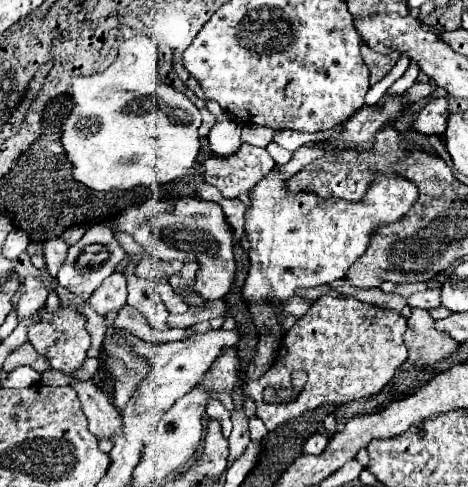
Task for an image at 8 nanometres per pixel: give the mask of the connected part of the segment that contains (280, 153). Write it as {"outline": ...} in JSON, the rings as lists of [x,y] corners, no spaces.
{"outline":[[[270,142],[270,144],[266,146],[266,150],[270,152],[270,156],[274,158],[276,164],[286,164],[286,162],[290,162],[290,158],[292,158],[292,152],[288,152],[286,148],[282,148],[282,146],[276,144],[276,142]]]}

